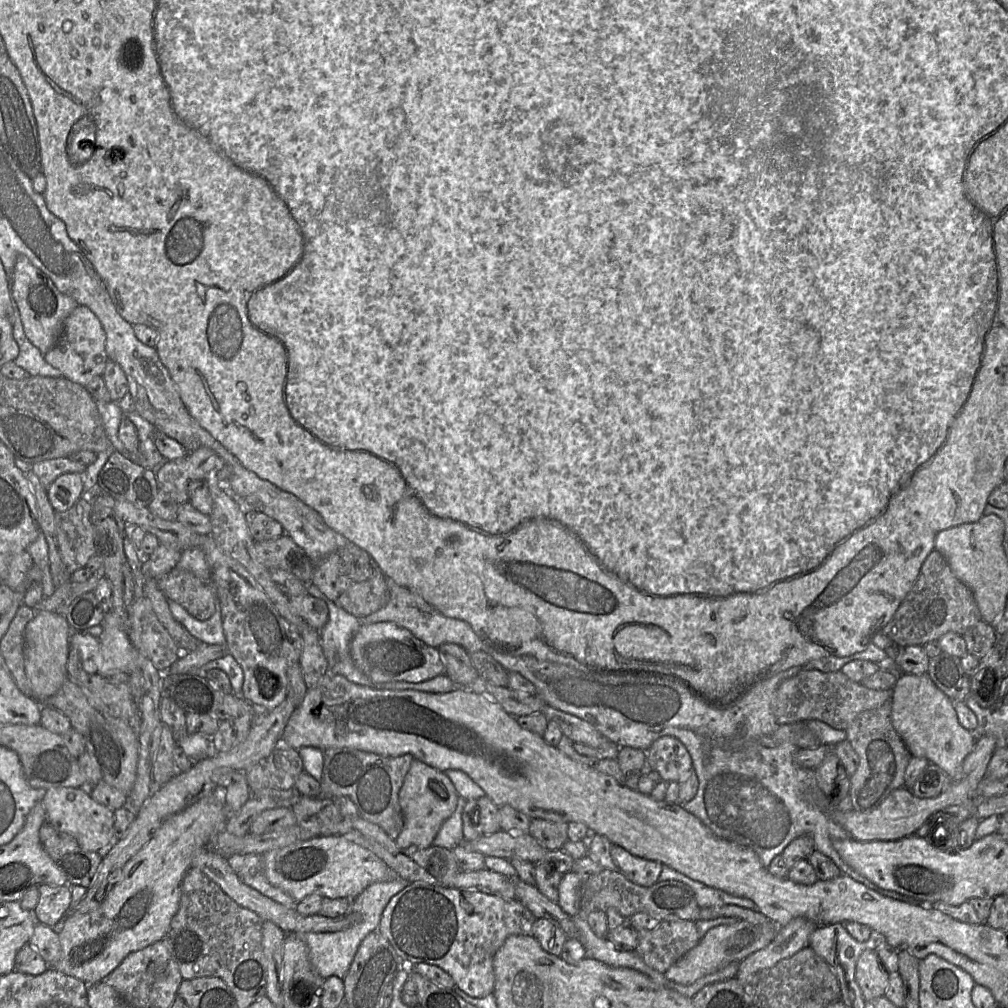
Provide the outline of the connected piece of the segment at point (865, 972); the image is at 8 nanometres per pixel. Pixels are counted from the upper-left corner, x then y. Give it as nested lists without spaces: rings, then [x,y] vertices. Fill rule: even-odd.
[[[866,950],[860,955],[856,963],[855,980],[866,1001],[884,996],[889,984],[889,973],[875,951]]]

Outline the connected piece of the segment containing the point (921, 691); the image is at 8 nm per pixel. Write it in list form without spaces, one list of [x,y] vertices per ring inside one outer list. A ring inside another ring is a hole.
[[[927,673],[901,674],[893,688],[891,721],[910,754],[925,758],[940,767],[952,781],[961,780],[963,761],[972,751],[975,739],[961,726],[953,701],[931,680]]]

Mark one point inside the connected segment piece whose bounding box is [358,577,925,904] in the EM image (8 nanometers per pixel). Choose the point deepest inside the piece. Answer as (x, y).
(752, 795)

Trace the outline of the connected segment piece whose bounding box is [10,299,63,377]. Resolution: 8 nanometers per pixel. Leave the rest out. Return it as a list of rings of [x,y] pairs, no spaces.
[[[12,299],[14,314],[10,321],[13,338],[19,347],[19,354],[14,360],[15,364],[24,369],[30,376],[63,377],[60,370],[47,363],[44,355],[26,337],[20,312]]]

